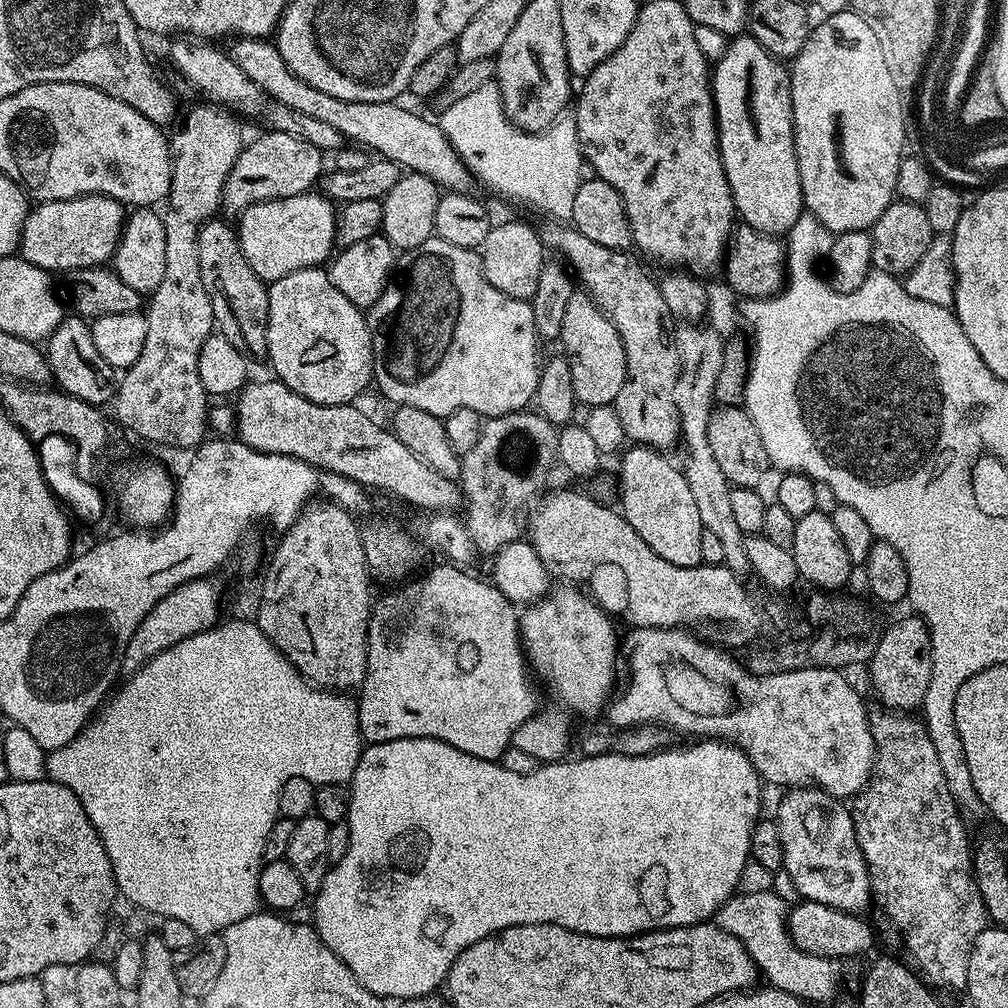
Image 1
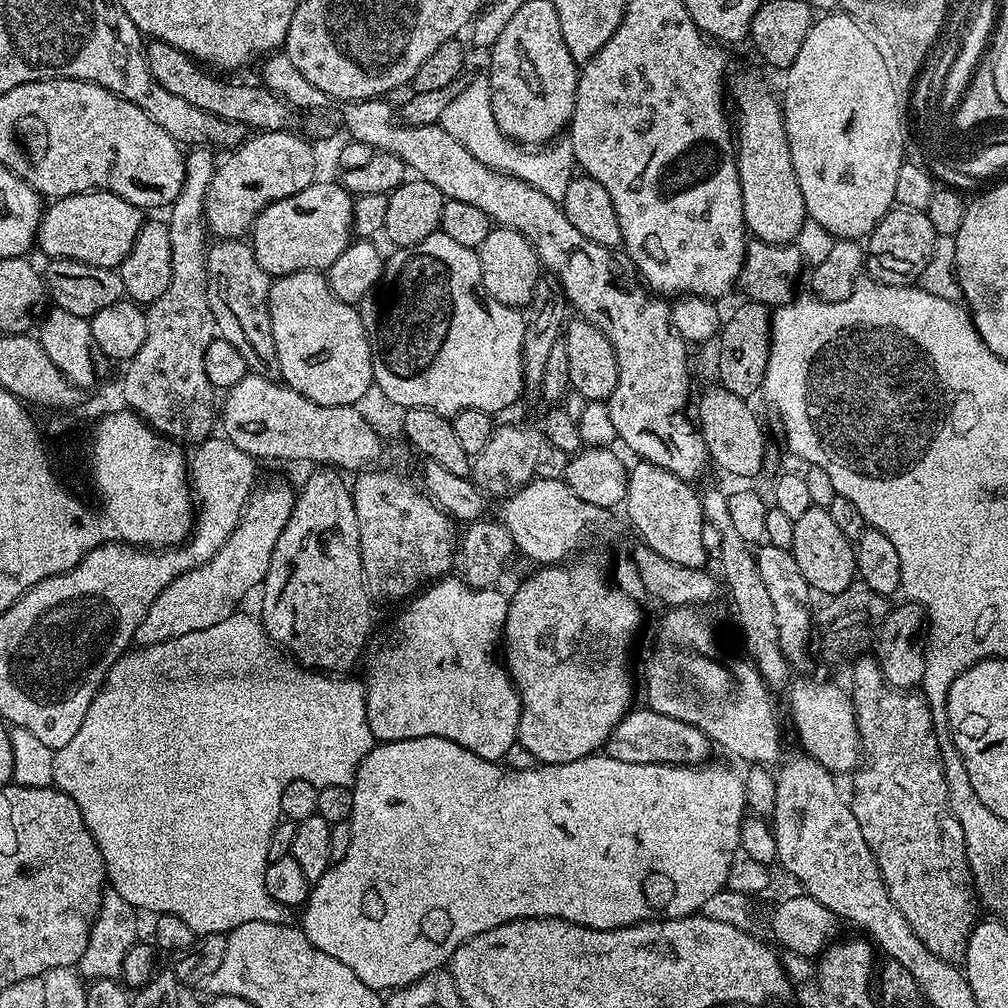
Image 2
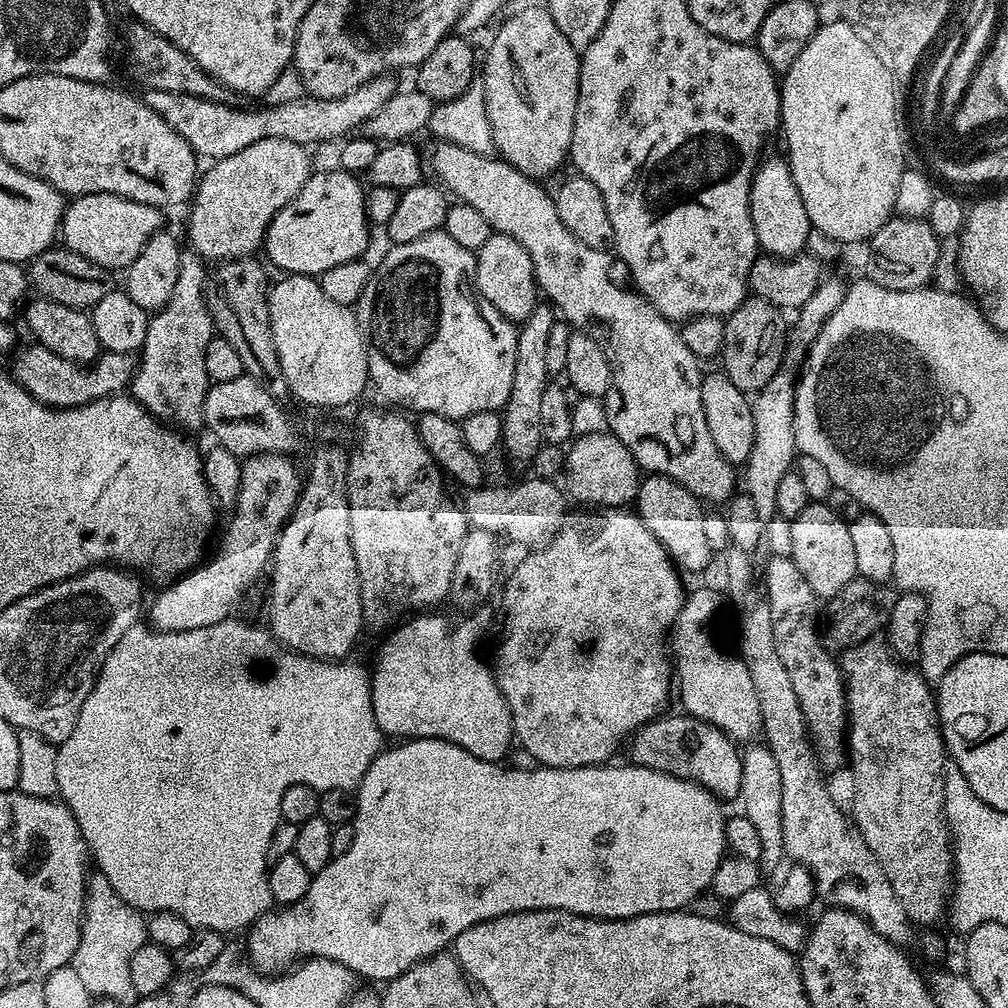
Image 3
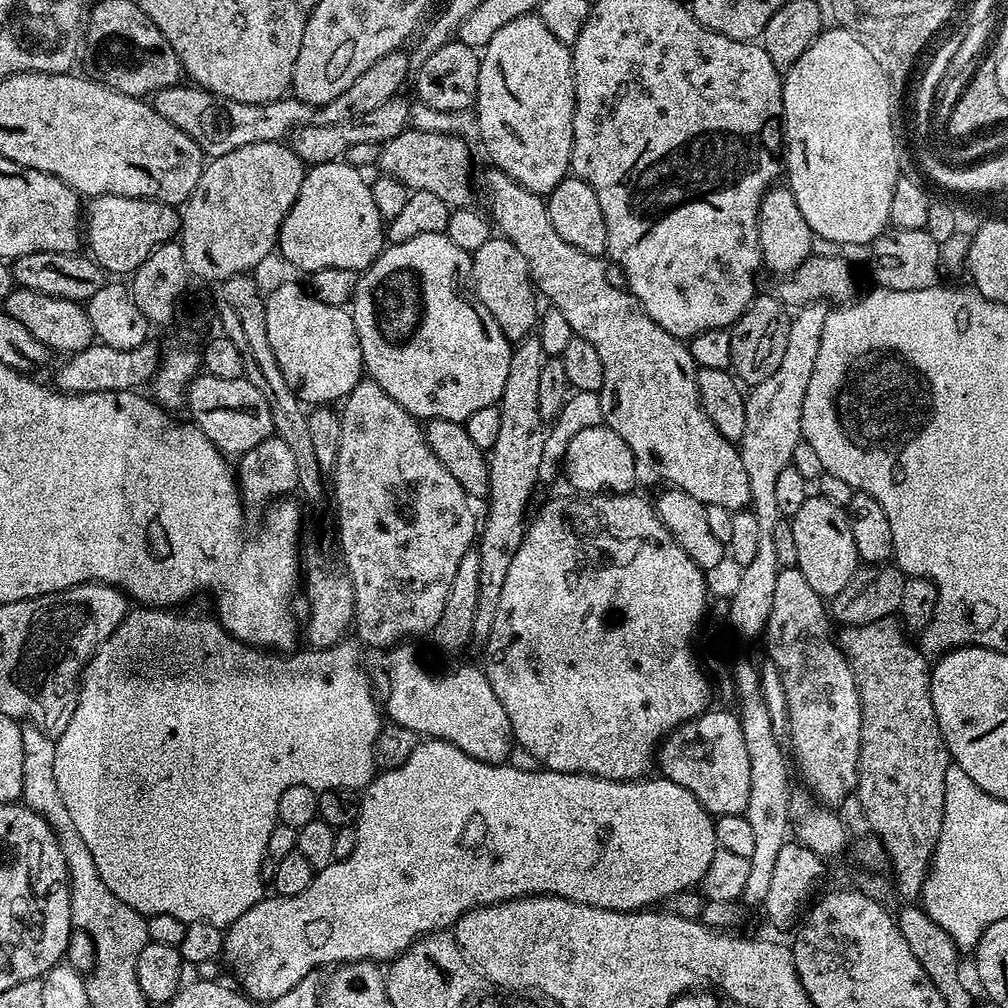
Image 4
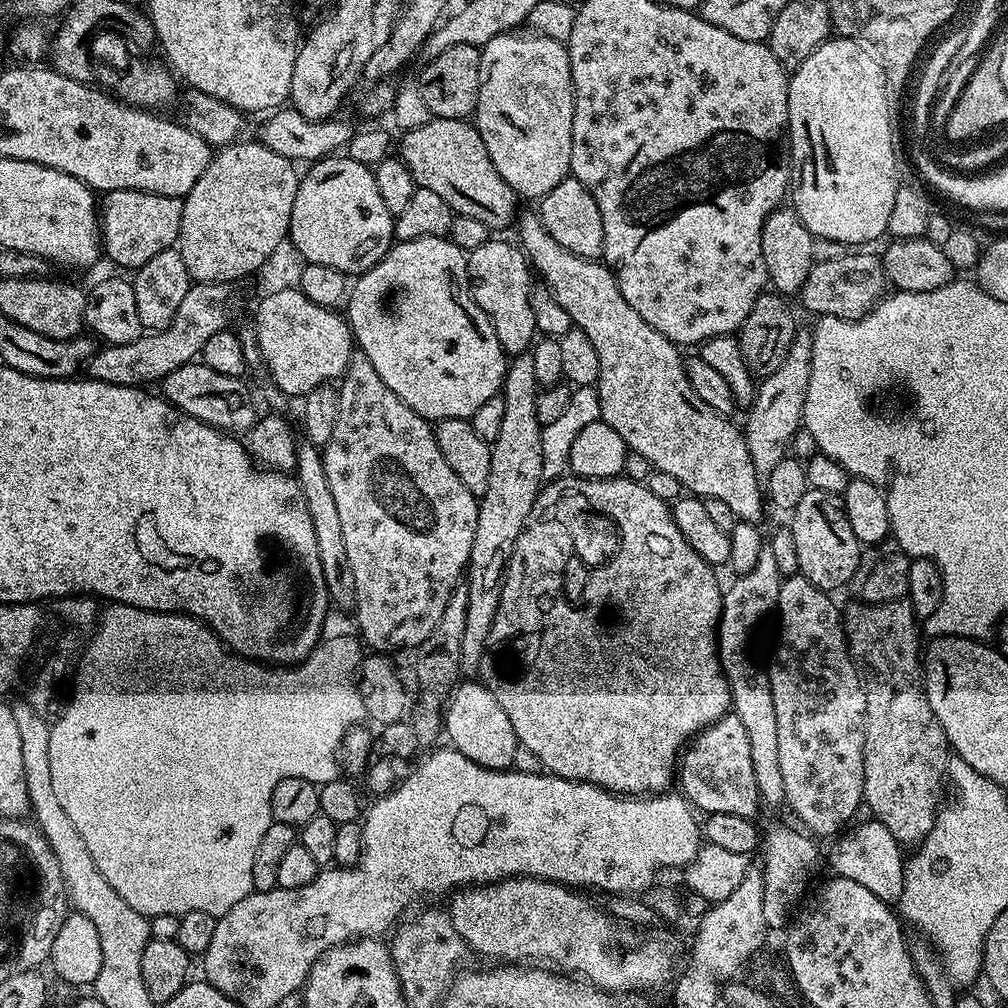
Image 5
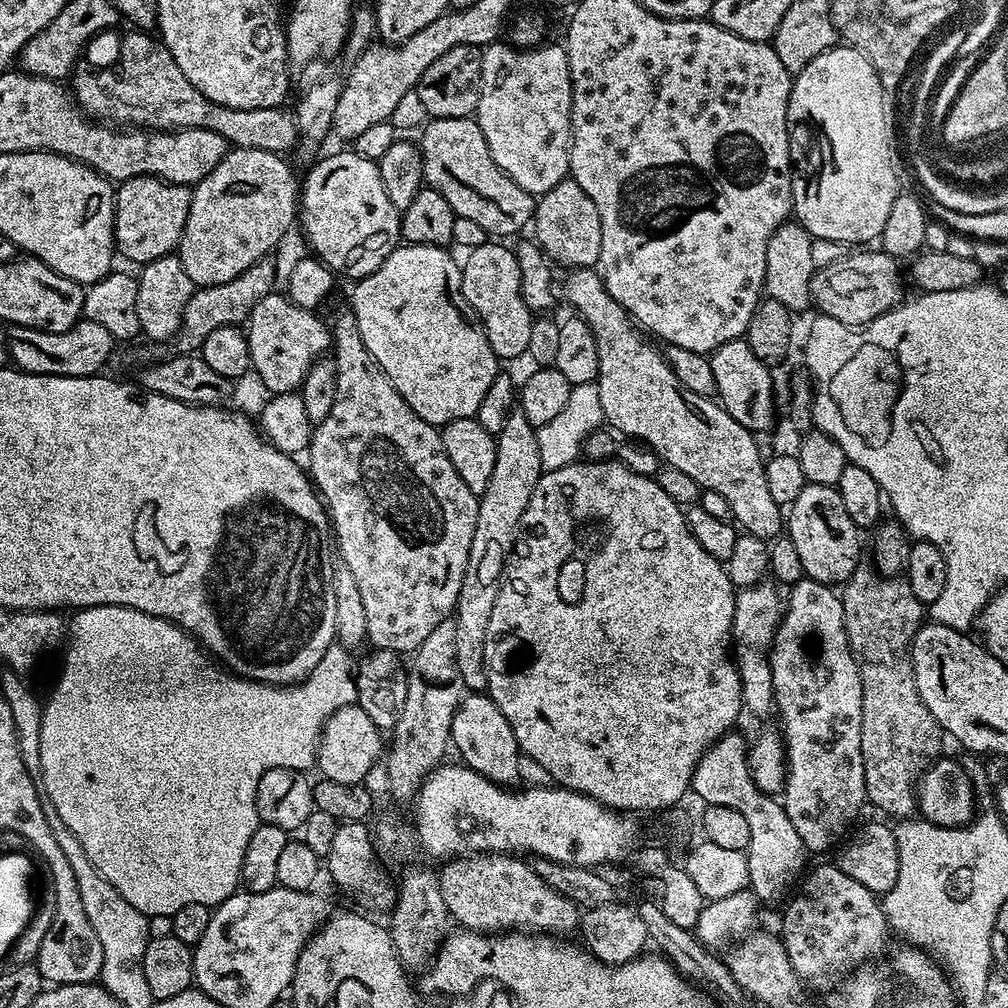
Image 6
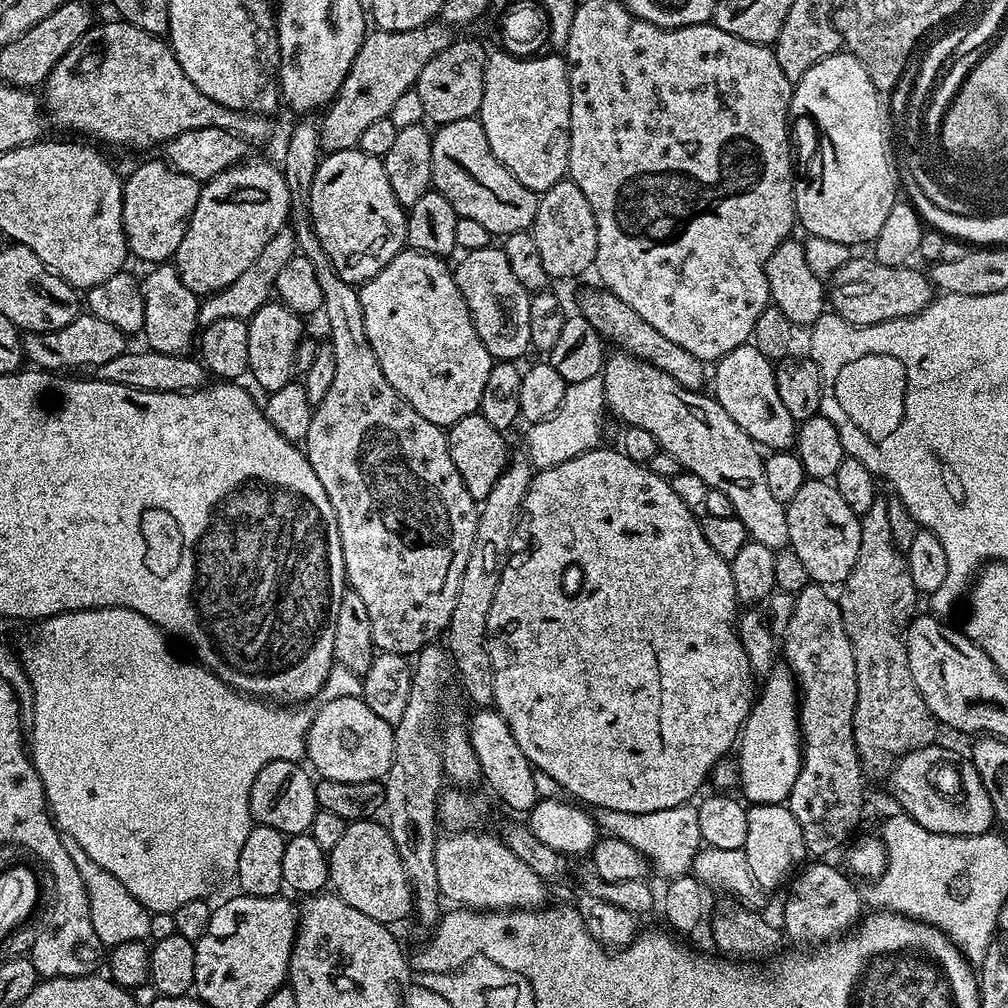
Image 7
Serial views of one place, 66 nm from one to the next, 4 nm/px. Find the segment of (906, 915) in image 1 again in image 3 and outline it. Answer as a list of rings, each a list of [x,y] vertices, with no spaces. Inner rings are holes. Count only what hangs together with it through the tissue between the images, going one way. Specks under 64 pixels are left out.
[[[880,638],[863,640],[863,642],[854,645],[852,648],[843,649],[842,671],[846,681],[846,695],[848,697],[848,729],[846,732],[846,740],[847,743],[850,745],[850,764],[852,760],[852,784],[854,787],[856,787],[856,805],[854,805],[853,808],[850,808],[850,812],[855,819],[856,828],[858,829],[858,831],[860,831],[860,833],[862,834],[862,838],[866,842],[866,846],[870,846],[870,850],[878,858],[878,862],[881,864],[882,870],[886,872],[886,877],[890,878],[890,884],[894,888],[894,893],[898,894],[898,899],[900,902],[902,902],[902,906],[905,907],[905,912],[908,915],[909,921],[911,921],[912,924],[916,926],[920,926],[920,924],[928,924],[924,926],[936,926],[936,923],[938,923],[939,920],[943,918],[943,916],[945,919],[946,909],[949,907],[950,904],[950,893],[954,887],[954,865],[952,863],[952,834],[951,832],[949,832],[948,822],[944,818],[944,770],[946,767],[946,749],[944,747],[944,734],[940,727],[940,715],[938,715],[936,712],[936,698],[934,695],[933,685],[915,667],[907,668],[907,666],[904,664],[907,663],[901,662],[899,659],[897,659],[892,649],[889,648],[887,643],[885,643],[885,641]]]

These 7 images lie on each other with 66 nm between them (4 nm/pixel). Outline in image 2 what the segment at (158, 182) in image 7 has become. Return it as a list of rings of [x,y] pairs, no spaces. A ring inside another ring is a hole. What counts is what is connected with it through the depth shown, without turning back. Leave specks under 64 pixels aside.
[[[79,192],[73,196],[61,196],[53,199],[52,204],[43,209],[40,225],[36,227],[35,247],[45,252],[45,257],[54,260],[77,260],[86,262],[90,266],[102,266],[103,268],[119,269],[120,264],[126,258],[134,244],[134,238],[138,236],[138,230],[146,222],[145,209],[126,202],[113,192]]]

